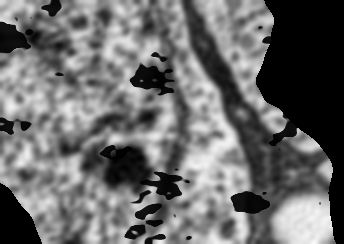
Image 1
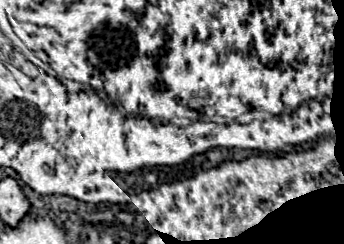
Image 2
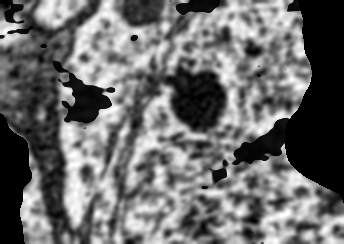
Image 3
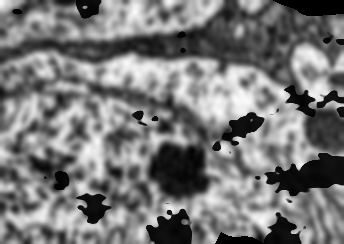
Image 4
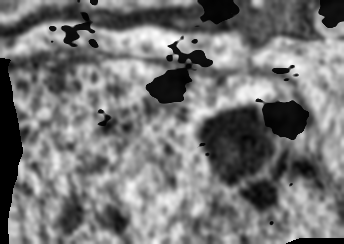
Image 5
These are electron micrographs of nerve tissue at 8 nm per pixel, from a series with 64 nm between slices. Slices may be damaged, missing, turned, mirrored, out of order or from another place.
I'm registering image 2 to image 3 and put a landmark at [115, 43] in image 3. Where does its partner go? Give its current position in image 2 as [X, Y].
[53, 150]

